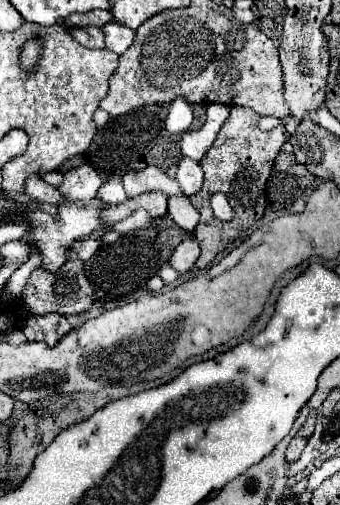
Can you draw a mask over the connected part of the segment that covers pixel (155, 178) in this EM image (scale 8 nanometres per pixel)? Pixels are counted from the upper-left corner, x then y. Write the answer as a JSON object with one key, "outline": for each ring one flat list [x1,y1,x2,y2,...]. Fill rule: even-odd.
{"outline":[[147,166,143,170,127,172,123,176,123,184,125,184,125,192,129,198,149,192,149,190,161,190,165,194,181,194,181,188,177,186,177,182,169,180,165,172,157,166]]}

